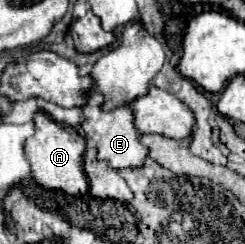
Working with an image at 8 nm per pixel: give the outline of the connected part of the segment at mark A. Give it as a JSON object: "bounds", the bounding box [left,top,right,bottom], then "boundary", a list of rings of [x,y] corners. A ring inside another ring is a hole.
{"bounds":[26,111,88,197],"boundary":[[[38,111],[34,117],[36,123],[36,133],[26,141],[26,157],[32,165],[32,177],[38,185],[42,185],[44,189],[60,189],[68,195],[76,195],[82,197],[88,193],[88,181],[84,175],[84,151],[86,151],[86,141],[84,137],[74,129],[74,127],[66,127],[54,119],[50,119],[50,115],[46,115],[44,111]]]}

